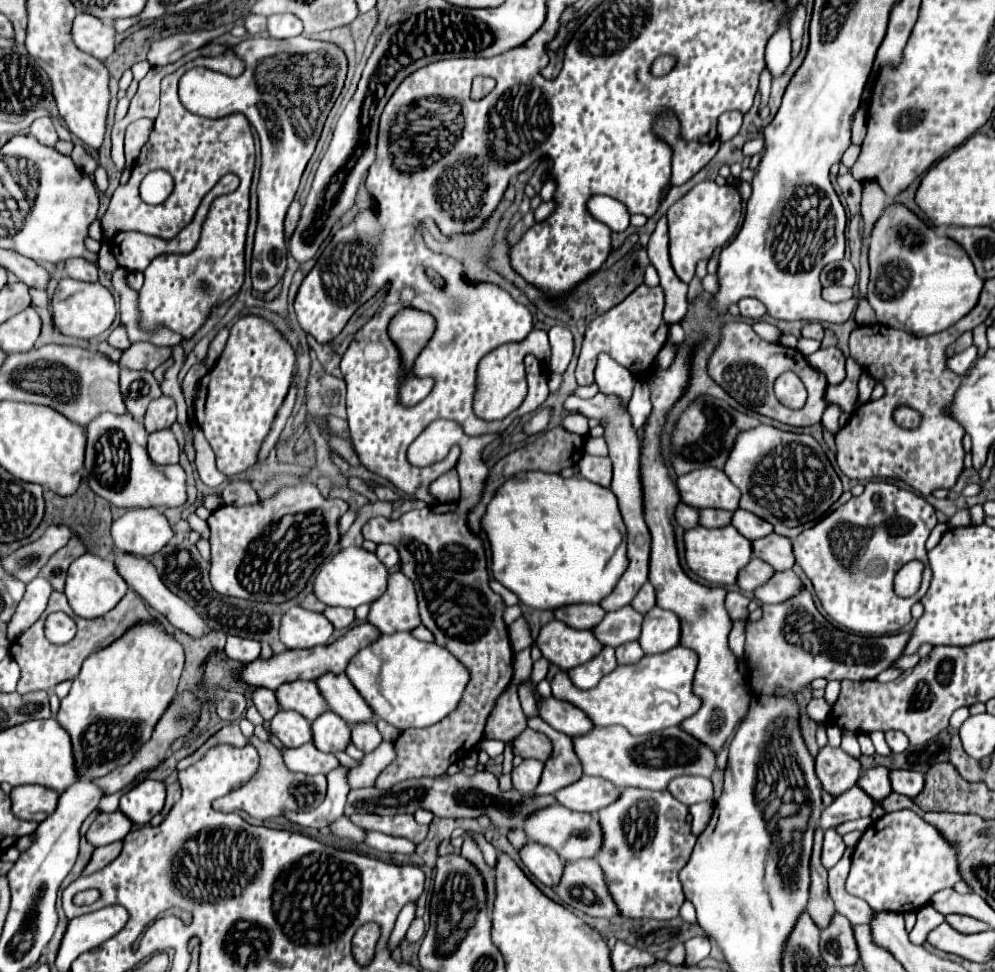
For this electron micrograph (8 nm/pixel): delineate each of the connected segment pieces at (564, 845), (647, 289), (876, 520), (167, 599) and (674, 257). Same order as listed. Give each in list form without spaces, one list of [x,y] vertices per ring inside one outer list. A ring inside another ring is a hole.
[[[561,804],[549,806],[547,810],[539,810],[539,814],[533,814],[527,820],[527,826],[523,826],[523,828],[531,842],[553,848],[563,858],[563,862],[575,862],[581,858],[593,860],[593,858],[597,858],[597,854],[603,846],[603,830],[599,826],[599,818],[595,814],[563,808]]]
[[[641,284],[631,292],[623,302],[613,306],[609,312],[597,316],[585,332],[583,338],[583,348],[578,358],[575,377],[579,386],[591,384],[593,382],[593,370],[597,362],[597,354],[607,352],[615,362],[631,368],[635,374],[643,368],[651,368],[655,362],[657,352],[663,348],[667,340],[667,330],[669,326],[663,322],[663,308],[665,308],[665,292],[661,286],[647,286]],[[637,362],[647,362],[647,364],[637,364]]]
[[[869,482],[861,496],[851,498],[813,528],[803,530],[793,540],[793,552],[797,564],[811,580],[825,612],[835,622],[855,634],[895,634],[911,622],[911,606],[919,602],[929,588],[931,566],[927,560],[925,540],[935,524],[935,508],[923,496],[889,482]],[[873,494],[881,494],[881,508],[873,504]],[[909,560],[925,562],[923,582],[915,596],[899,598],[893,592],[893,576]],[[875,562],[883,564],[883,572],[865,572]]]
[[[111,552],[113,560],[115,560],[115,568],[117,572],[121,574],[121,578],[127,582],[129,588],[133,588],[151,608],[155,608],[157,612],[161,612],[175,628],[191,634],[191,636],[203,636],[207,632],[207,624],[195,614],[195,610],[183,602],[179,596],[175,596],[171,590],[167,590],[167,586],[161,582],[155,566],[147,560],[147,558],[141,558],[141,556],[133,556],[129,552]]]
[[[713,180],[699,182],[691,192],[687,192],[679,202],[675,202],[669,212],[669,256],[675,274],[683,282],[691,282],[699,260],[705,260],[713,254],[715,248],[725,246],[737,230],[739,218],[743,212],[743,202],[735,184],[717,186]]]

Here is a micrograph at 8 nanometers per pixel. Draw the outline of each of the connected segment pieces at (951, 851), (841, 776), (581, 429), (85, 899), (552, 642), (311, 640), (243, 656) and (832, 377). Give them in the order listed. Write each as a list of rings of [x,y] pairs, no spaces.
[[[897,810],[875,820],[863,832],[851,858],[851,872],[847,876],[845,888],[851,896],[865,900],[875,912],[881,912],[881,910],[913,912],[929,904],[933,894],[945,888],[953,888],[957,882],[963,882],[963,876],[959,870],[959,844],[947,840],[945,834],[937,826],[925,822],[913,810]]]
[[[825,746],[815,758],[815,770],[817,778],[823,784],[823,790],[831,796],[839,796],[857,784],[861,764],[853,756],[845,754],[841,748]]]
[[[575,412],[575,414],[569,414],[569,416],[565,416],[565,420],[561,422],[567,430],[571,430],[571,432],[577,432],[577,434],[581,434],[581,436],[589,436],[589,426],[587,426],[587,422],[589,422],[589,418],[587,416],[583,416],[583,414],[579,414],[579,412]]]
[[[83,890],[83,892],[79,892],[79,894],[73,898],[73,902],[75,902],[77,906],[89,906],[89,904],[97,902],[99,896],[101,896],[99,890]]]
[[[559,620],[545,624],[535,640],[543,656],[561,670],[575,668],[595,658],[603,644],[587,630],[575,630]]]
[[[293,606],[281,618],[281,642],[287,648],[313,648],[327,644],[333,634],[331,622],[317,612],[309,612],[301,606]]]
[[[227,636],[227,644],[225,644],[225,654],[233,660],[239,662],[253,662],[259,658],[261,652],[261,644],[255,640],[247,640],[247,638],[239,638],[239,636]]]
[[[821,348],[821,356],[835,356],[835,362],[809,362],[811,366],[825,372],[829,384],[841,384],[845,380],[845,356],[839,348]]]

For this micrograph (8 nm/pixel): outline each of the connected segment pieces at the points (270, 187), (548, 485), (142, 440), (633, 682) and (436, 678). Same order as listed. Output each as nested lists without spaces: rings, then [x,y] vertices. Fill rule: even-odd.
[[[249,36],[235,46],[211,42],[195,50],[193,56],[221,56],[227,50],[233,50],[233,54],[237,54],[245,62],[243,74],[229,76],[201,66],[191,68],[181,78],[181,102],[189,112],[207,118],[243,112],[259,134],[259,218],[251,256],[251,280],[255,290],[267,292],[281,280],[285,272],[287,244],[283,220],[299,188],[301,174],[315,152],[325,118],[343,88],[347,74],[347,58],[337,46],[319,40],[309,40],[305,36],[275,42],[259,42],[259,38]]]
[[[531,472],[499,488],[483,516],[483,530],[493,550],[493,576],[537,610],[569,604],[599,604],[619,578],[607,578],[607,562],[627,538],[627,528],[611,488],[585,478]]]
[[[103,412],[87,426],[85,472],[91,490],[113,506],[121,508],[179,508],[187,502],[185,470],[181,464],[159,466],[147,454],[147,436],[143,422],[131,416]],[[127,478],[125,488],[117,488],[119,480]]]
[[[677,646],[659,656],[645,656],[643,662],[637,662],[635,666],[617,666],[617,670],[603,678],[595,690],[575,690],[567,674],[559,672],[551,681],[552,696],[581,708],[595,726],[617,724],[627,728],[633,736],[641,736],[669,726],[679,726],[701,708],[701,698],[693,692],[697,660],[699,658],[693,650]],[[671,698],[675,698],[675,702]]]
[[[411,632],[379,636],[379,640],[375,640],[373,644],[369,644],[353,656],[345,674],[349,676],[351,684],[359,690],[359,694],[365,698],[365,702],[373,708],[375,716],[387,720],[389,724],[401,730],[433,726],[447,718],[459,706],[463,692],[471,680],[469,670],[459,660],[455,660],[455,656],[447,652],[447,648],[439,646],[437,642],[421,642],[413,638]]]

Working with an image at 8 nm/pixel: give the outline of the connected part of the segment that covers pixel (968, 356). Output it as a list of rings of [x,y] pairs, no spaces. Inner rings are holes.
[[[972,345],[971,348],[967,348],[963,350],[963,352],[959,352],[959,354],[955,354],[947,360],[947,367],[951,368],[955,374],[959,374],[959,376],[963,376],[969,368],[971,368],[971,364],[973,364],[973,360],[977,358],[977,348],[975,345]]]

